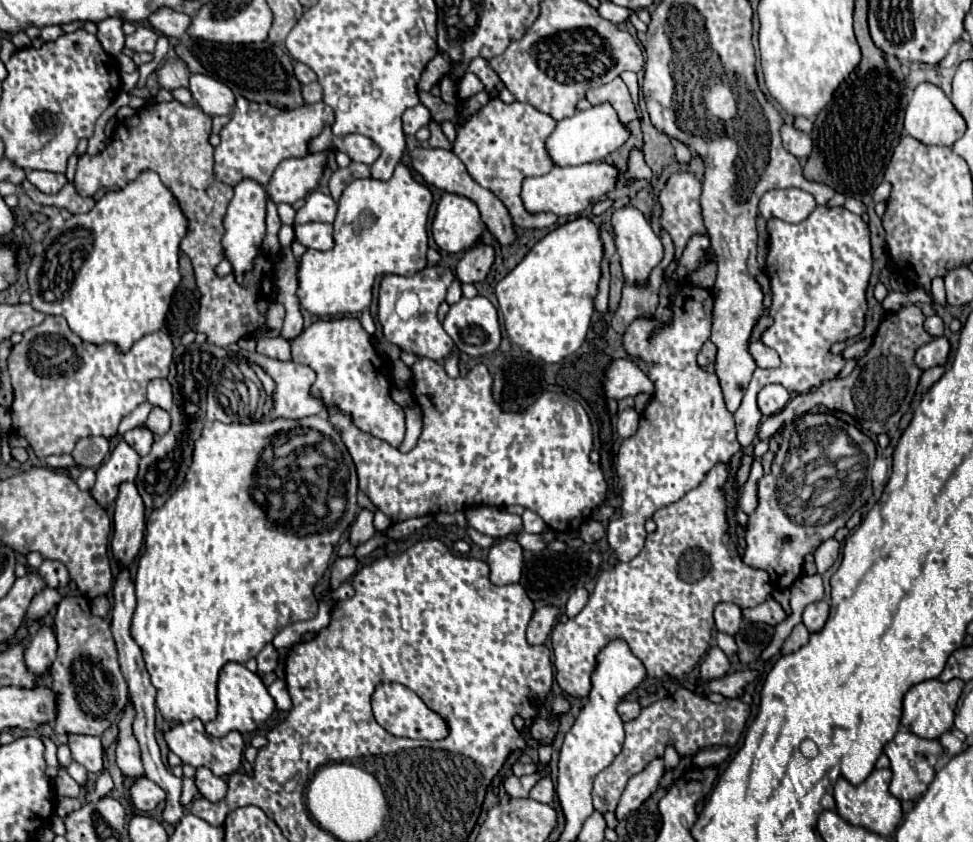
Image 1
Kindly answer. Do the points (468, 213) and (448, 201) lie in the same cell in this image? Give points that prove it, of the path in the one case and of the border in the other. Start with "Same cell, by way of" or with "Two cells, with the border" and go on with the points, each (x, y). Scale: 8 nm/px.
Same cell, by way of (449, 208)

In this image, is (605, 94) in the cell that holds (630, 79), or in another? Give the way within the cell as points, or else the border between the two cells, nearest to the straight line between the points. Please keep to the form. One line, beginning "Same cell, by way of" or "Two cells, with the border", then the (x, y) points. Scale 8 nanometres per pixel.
Two cells, with the border (621, 76), (621, 78), (624, 80), (624, 83), (626, 83), (628, 89), (630, 90), (633, 102), (635, 103), (637, 117)

